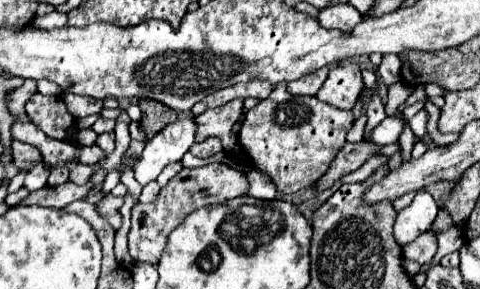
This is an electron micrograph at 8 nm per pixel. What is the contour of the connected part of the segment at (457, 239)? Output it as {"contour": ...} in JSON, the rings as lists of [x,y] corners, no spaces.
{"contour":[[[454,226],[454,228],[448,228],[440,234],[436,234],[438,238],[438,252],[434,256],[434,264],[438,264],[446,254],[450,252],[456,252],[462,244],[464,244],[464,238],[462,238],[462,232]]]}

